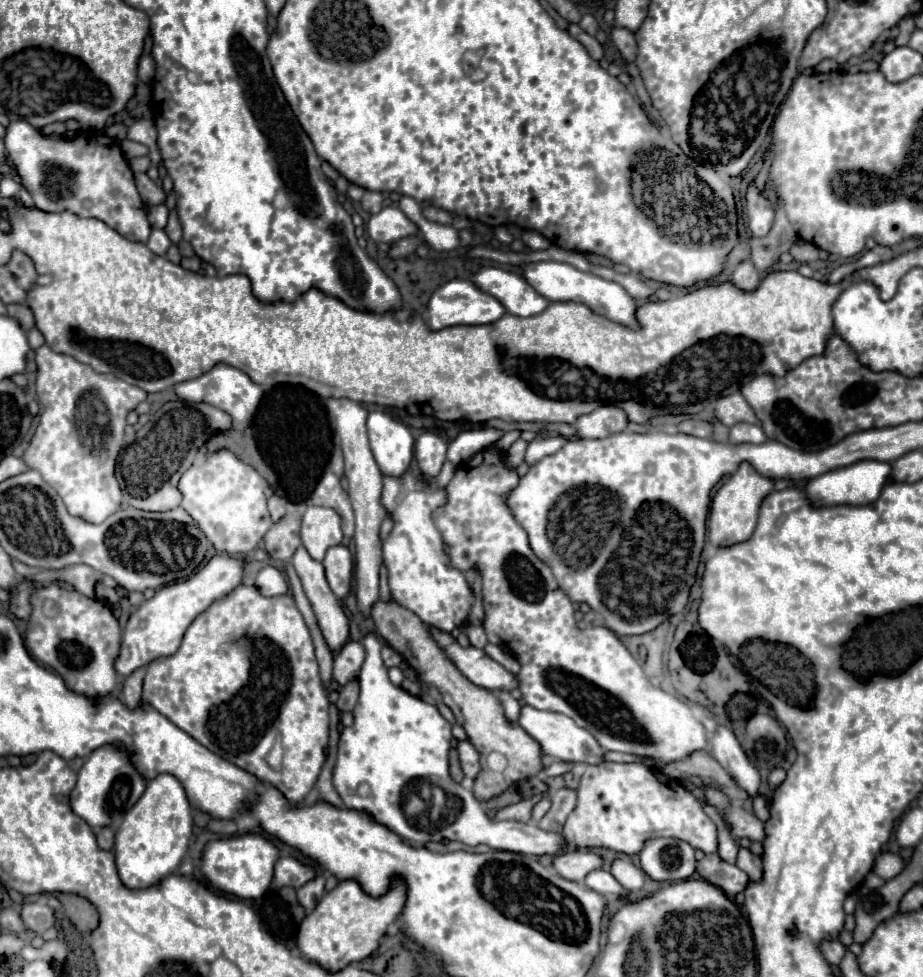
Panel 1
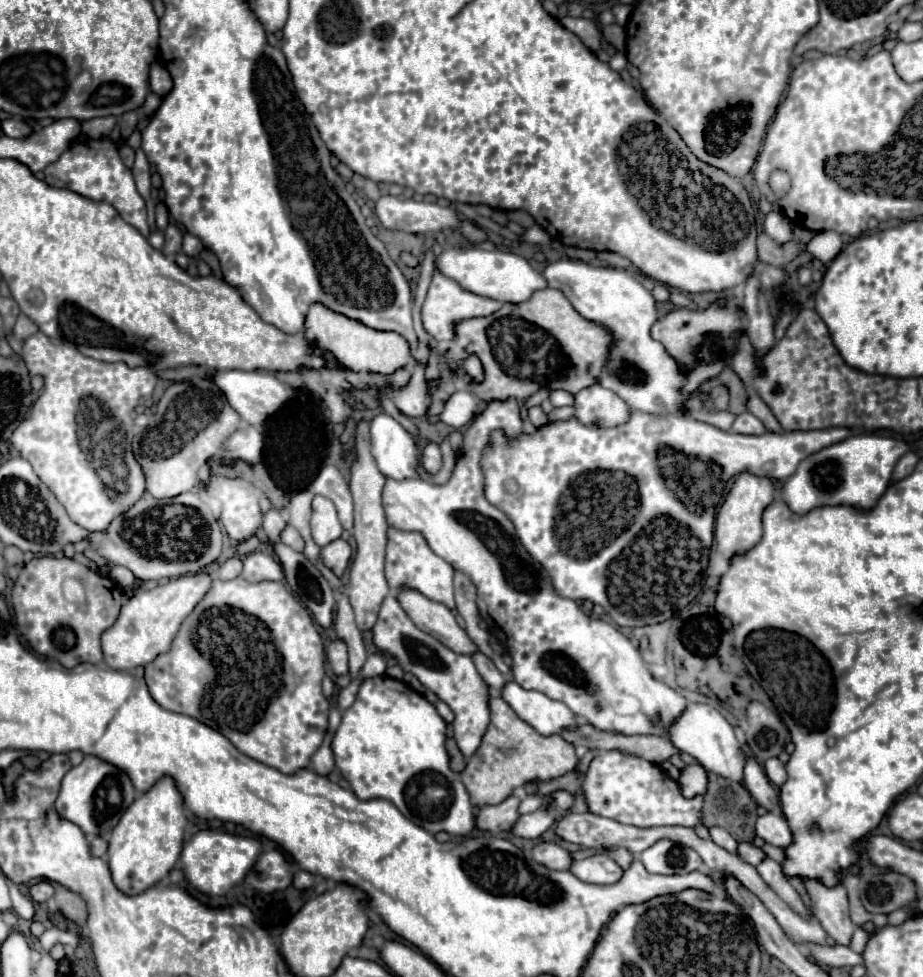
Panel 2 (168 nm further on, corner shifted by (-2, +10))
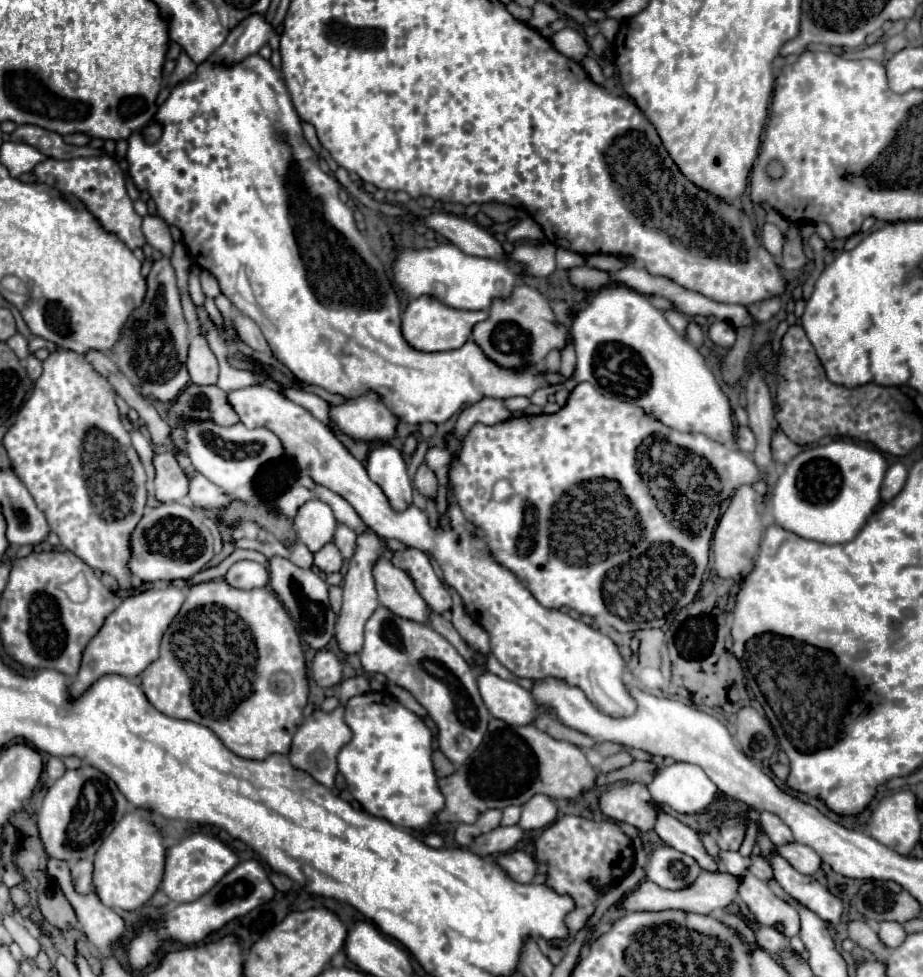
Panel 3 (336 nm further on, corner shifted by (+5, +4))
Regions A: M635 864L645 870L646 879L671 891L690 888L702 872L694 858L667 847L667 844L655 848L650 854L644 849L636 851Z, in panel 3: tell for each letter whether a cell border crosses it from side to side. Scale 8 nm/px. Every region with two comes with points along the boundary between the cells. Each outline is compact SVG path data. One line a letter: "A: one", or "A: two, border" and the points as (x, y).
A: one

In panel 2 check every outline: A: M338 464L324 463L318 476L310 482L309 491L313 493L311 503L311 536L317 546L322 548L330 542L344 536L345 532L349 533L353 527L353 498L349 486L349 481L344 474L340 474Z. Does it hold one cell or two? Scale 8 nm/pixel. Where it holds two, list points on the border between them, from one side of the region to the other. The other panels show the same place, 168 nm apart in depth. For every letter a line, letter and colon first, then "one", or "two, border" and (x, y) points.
A: two, border (313, 495), (324, 495), (333, 503), (344, 532)

